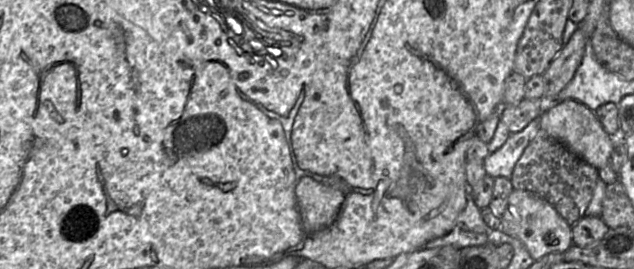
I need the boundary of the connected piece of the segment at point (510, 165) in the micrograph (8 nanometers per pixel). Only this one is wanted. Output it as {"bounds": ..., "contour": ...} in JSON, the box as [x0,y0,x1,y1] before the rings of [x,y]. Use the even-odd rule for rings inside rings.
{"bounds":[483,116,540,179],"contour":[[[540,116],[533,119],[521,131],[510,133],[505,143],[496,151],[489,153],[483,161],[486,174],[510,179],[514,166],[524,149],[540,129]]]}

